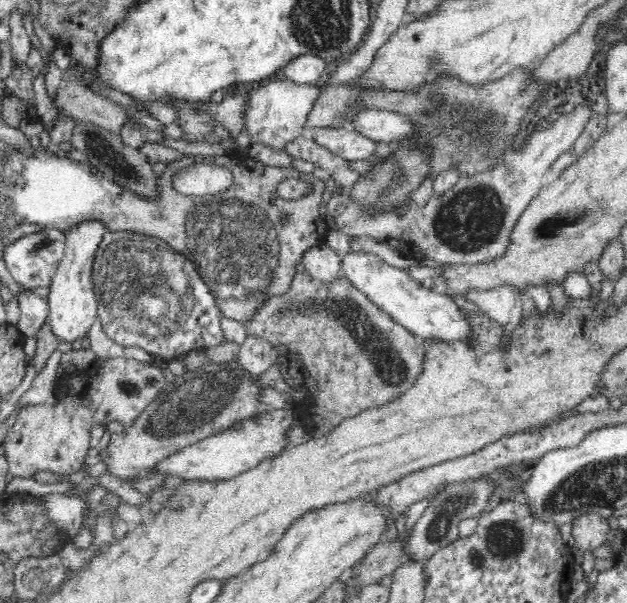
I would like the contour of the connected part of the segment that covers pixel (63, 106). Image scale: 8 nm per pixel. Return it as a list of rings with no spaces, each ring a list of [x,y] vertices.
[[[71,63],[62,71],[61,81],[52,95],[52,103],[60,113],[71,118],[82,118],[120,133],[126,111],[111,99],[98,95],[86,84],[86,71]]]

